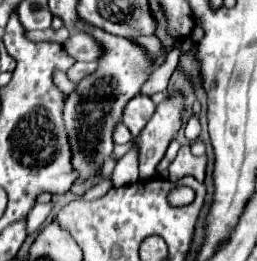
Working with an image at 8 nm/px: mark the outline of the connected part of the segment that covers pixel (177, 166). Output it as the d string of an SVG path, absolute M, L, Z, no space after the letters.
M182 146L174 162L170 164L170 180L176 182L182 176L194 176L196 180L204 180L206 170L206 156L192 156L190 146Z

